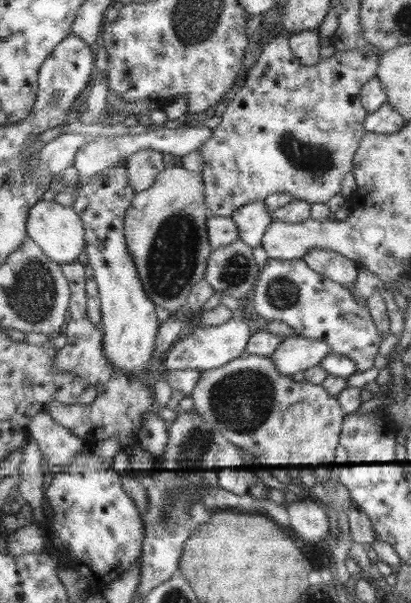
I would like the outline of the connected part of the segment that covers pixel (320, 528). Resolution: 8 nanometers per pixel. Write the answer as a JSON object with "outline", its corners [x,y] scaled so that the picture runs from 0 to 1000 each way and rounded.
{"outline":[[[706,826],[696,836],[703,871],[735,900],[786,896],[800,886],[796,854],[764,826]]]}

